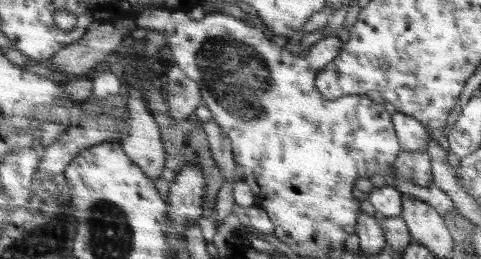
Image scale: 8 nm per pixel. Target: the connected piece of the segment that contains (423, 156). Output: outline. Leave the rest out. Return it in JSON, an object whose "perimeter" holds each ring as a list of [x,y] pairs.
{"perimeter":[[[404,150],[396,159],[395,164],[394,170],[401,180],[406,180],[416,186],[432,187],[431,157],[427,154],[427,150]]]}

